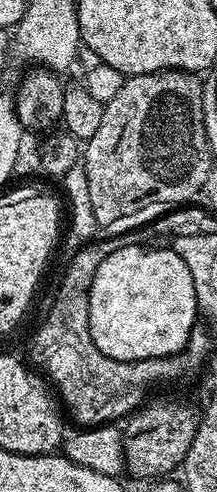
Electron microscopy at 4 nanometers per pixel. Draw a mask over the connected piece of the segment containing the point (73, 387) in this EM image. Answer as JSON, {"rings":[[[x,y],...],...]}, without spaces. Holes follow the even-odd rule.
{"rings":[[[56,308],[49,310],[47,319],[40,324],[31,342],[30,361],[53,387],[66,417],[70,421],[72,418],[76,427],[90,428],[118,423],[121,410],[129,416],[129,408],[138,410],[144,399],[152,393],[149,384],[161,388],[161,378],[157,376],[159,370],[151,370],[153,364],[157,364],[157,358],[125,362],[121,368],[116,368],[117,363],[109,356],[101,356],[101,351],[93,344],[89,332],[89,314],[85,314],[83,326],[73,328],[67,314]],[[75,330],[81,330],[81,336]]]}

